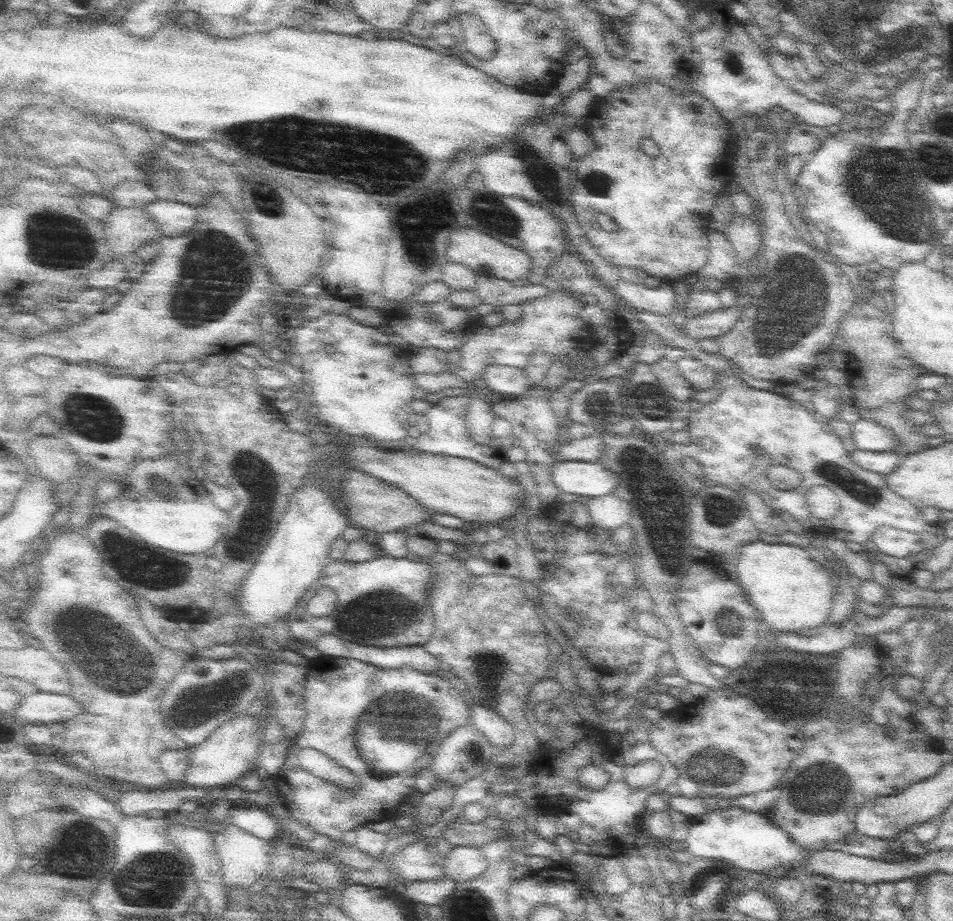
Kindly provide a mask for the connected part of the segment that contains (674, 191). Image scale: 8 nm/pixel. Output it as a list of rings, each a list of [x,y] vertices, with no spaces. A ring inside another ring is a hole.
[[[648,81],[648,83],[638,83],[634,87],[628,89],[619,89],[613,92],[608,97],[602,99],[594,98],[594,103],[590,106],[590,111],[586,115],[586,122],[584,130],[590,133],[594,139],[595,149],[591,150],[583,157],[575,159],[573,166],[573,183],[571,196],[572,204],[582,230],[586,233],[588,240],[594,245],[597,254],[611,262],[617,267],[629,266],[630,268],[641,268],[647,272],[650,279],[658,280],[665,279],[672,282],[679,281],[680,279],[689,279],[692,273],[697,273],[706,263],[709,257],[709,238],[707,229],[713,224],[710,211],[716,202],[716,197],[726,197],[726,192],[730,189],[730,184],[735,180],[733,173],[733,162],[735,161],[735,142],[737,141],[737,134],[733,126],[718,113],[718,109],[704,98],[699,92],[691,92],[690,94],[673,94],[673,90],[667,85],[658,83],[658,81]],[[649,137],[659,146],[660,155],[658,157],[651,157],[646,155],[640,147],[640,142],[644,138]],[[607,214],[610,216],[618,230],[608,231],[602,229],[598,223],[598,215]]]

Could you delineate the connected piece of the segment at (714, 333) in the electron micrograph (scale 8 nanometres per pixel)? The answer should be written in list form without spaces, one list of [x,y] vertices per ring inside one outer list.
[[[736,303],[730,308],[723,307],[708,314],[687,318],[684,331],[698,341],[704,338],[720,338],[737,325],[736,321],[742,316],[743,309],[744,307]]]

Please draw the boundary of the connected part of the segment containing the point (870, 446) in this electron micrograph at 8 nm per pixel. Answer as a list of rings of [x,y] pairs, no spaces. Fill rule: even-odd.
[[[859,418],[851,425],[853,439],[860,450],[870,452],[888,452],[900,446],[898,436],[894,436],[892,429],[882,426],[875,420]]]

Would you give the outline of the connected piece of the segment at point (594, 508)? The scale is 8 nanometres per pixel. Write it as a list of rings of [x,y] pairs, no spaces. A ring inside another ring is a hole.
[[[616,493],[585,501],[588,507],[588,516],[602,530],[614,531],[626,525],[630,519],[630,506],[632,504],[620,498]]]

